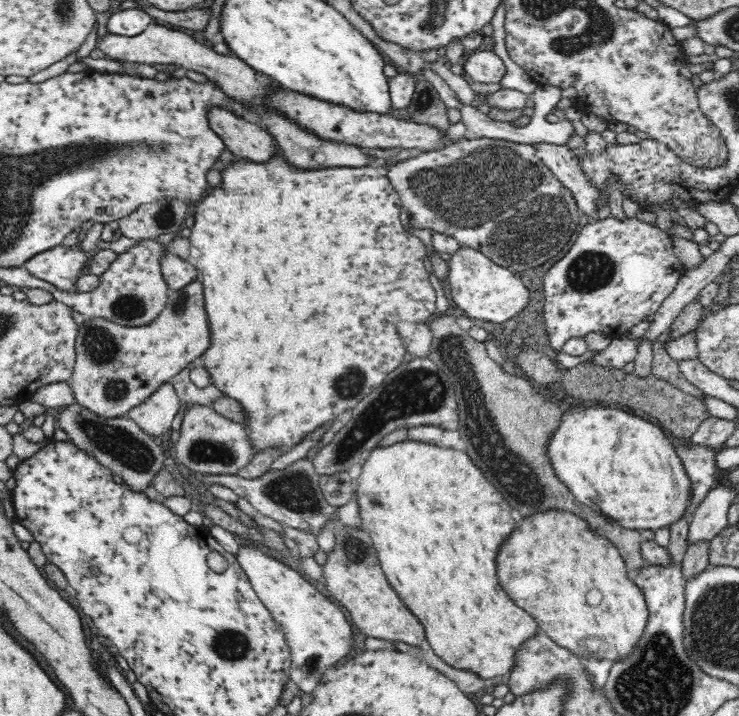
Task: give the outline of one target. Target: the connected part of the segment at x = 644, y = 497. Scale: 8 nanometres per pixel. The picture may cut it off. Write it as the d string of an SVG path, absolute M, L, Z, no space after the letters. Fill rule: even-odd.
M572 401L564 408L564 416L547 444L547 451L555 475L582 504L600 511L625 530L656 532L660 528L669 529L685 515L692 498L692 481L665 431L638 416L627 414L623 408L603 408Z

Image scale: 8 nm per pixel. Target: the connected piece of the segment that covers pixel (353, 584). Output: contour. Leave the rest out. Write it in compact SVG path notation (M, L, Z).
M340 524L334 532L334 548L327 553L321 566L328 592L350 612L352 622L365 636L385 641L399 640L414 646L424 642L422 624L408 608L404 608L398 593L385 577L370 535L361 526L354 528Z

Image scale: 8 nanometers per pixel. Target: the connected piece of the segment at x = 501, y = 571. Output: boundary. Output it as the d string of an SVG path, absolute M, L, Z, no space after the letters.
M556 509L536 513L532 520L526 518L524 524L522 524L520 528L516 528L516 530L512 532L512 536L504 542L504 546L500 548L500 554L498 554L496 562L498 562L498 578L500 578L502 588L508 592L508 596L510 596L520 608L524 608L524 610L538 622L537 626L540 632L548 635L558 646L572 651L572 653L576 654L576 656L583 661L589 656L594 660L607 659L615 663L616 661L627 659L635 651L638 641L644 634L649 617L648 605L646 604L644 593L635 585L631 573L629 573L626 568L624 559L621 557L620 552L615 548L614 544L598 532L593 531L588 522L581 519L578 515Z

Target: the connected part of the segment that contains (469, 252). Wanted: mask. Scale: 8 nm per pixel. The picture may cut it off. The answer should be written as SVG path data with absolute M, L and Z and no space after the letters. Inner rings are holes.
M460 247L448 261L450 276L448 283L452 287L450 294L457 307L465 312L466 317L474 320L487 320L502 323L522 313L530 301L528 290L522 278L514 276L510 269L504 268L487 256L470 247Z

